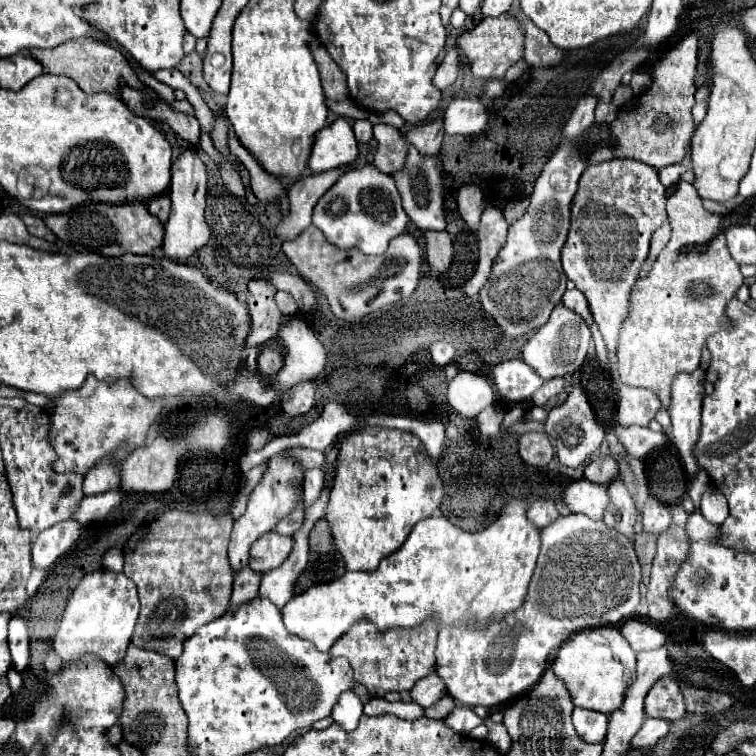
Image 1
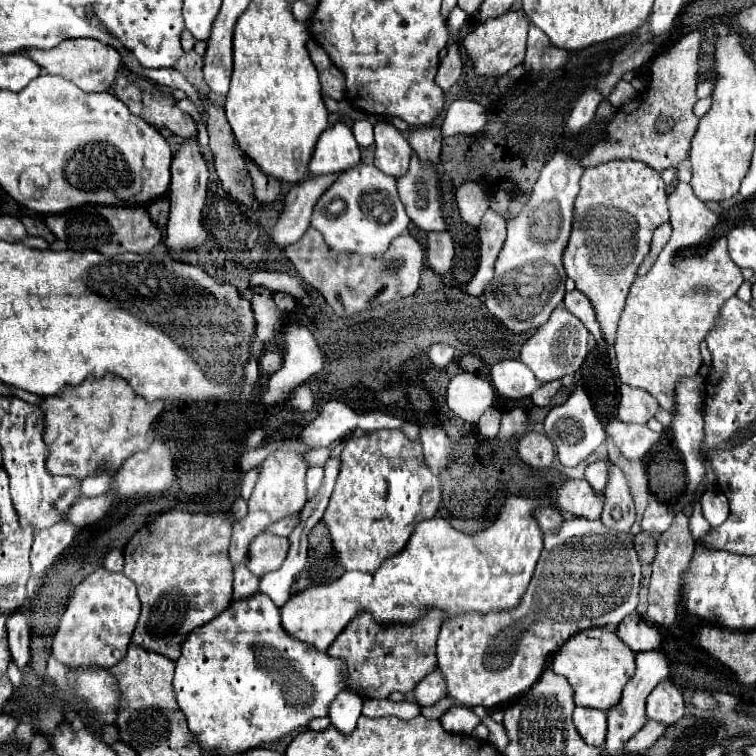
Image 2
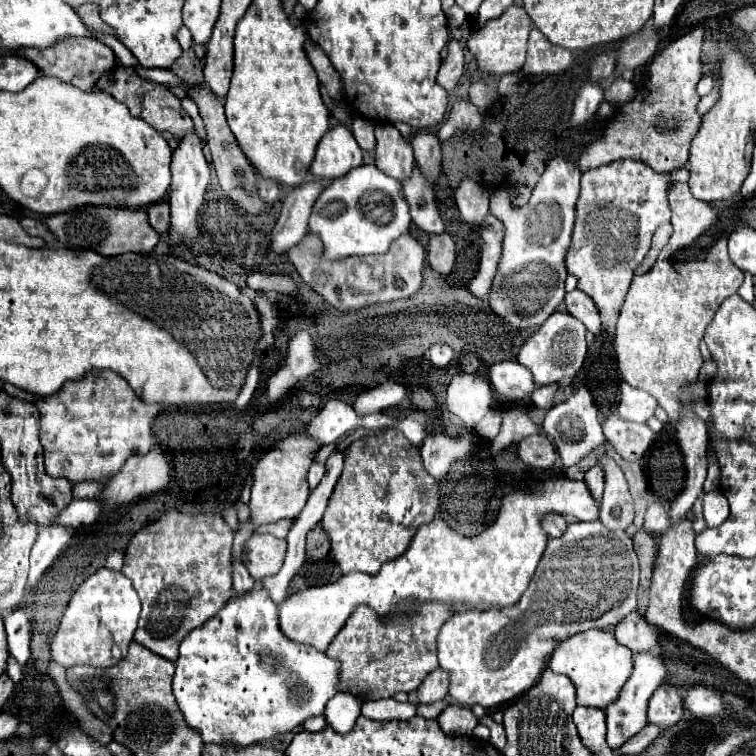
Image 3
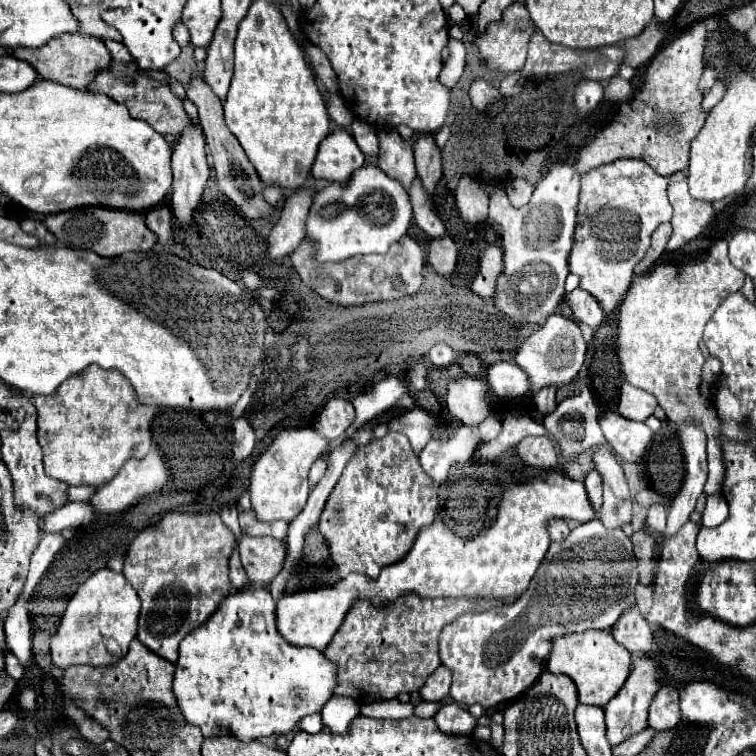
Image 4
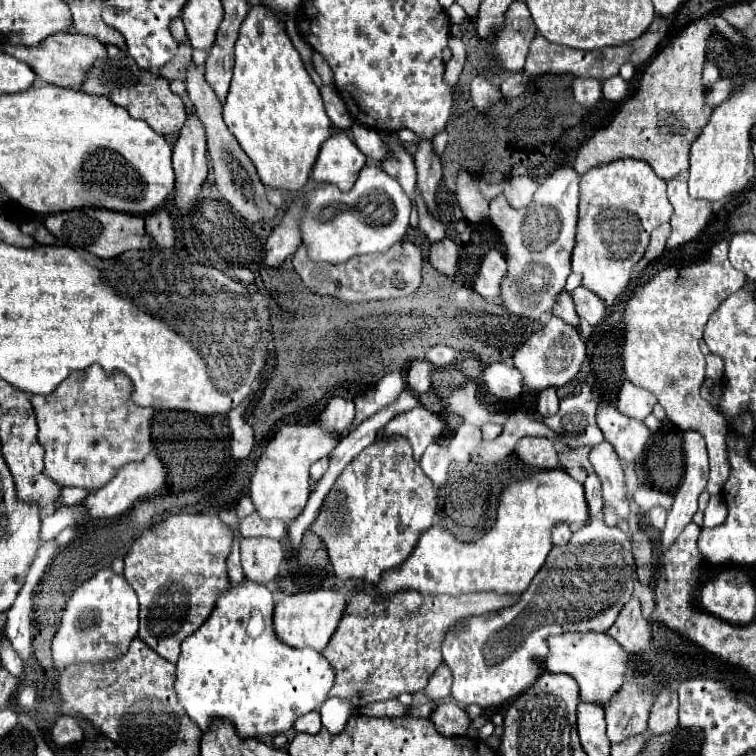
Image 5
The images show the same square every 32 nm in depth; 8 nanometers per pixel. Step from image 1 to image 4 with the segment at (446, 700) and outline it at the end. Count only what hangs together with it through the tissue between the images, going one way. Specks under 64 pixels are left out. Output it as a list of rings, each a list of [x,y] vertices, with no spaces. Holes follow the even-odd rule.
[[[420,702],[418,706],[414,706],[414,716],[432,718],[436,714],[436,708],[440,708],[438,702]]]

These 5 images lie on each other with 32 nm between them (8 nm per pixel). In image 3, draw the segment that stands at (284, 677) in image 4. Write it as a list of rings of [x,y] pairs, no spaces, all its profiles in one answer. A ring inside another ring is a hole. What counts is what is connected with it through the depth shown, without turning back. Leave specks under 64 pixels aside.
[[[254,588],[244,596],[232,596],[216,616],[180,642],[174,696],[188,726],[196,728],[204,742],[250,746],[296,730],[310,716],[322,716],[326,702],[336,694],[338,682],[340,664],[312,646],[292,644],[292,640],[284,638],[276,620],[276,604],[264,588]]]

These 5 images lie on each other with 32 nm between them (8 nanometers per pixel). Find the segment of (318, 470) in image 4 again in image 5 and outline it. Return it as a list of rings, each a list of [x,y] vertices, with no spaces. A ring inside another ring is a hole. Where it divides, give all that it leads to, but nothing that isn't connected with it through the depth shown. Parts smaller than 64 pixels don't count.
[[[328,458],[316,460],[316,462],[312,464],[312,468],[310,468],[310,478],[312,478],[312,482],[318,482],[318,480],[324,476],[326,470],[328,470]]]

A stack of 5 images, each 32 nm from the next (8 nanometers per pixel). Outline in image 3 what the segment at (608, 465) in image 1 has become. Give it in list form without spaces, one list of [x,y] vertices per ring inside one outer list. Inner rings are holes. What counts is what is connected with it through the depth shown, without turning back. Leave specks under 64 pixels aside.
[[[596,466],[588,468],[588,472],[584,476],[584,482],[590,488],[590,494],[592,494],[592,498],[596,502],[600,502],[600,498],[602,498],[602,488],[604,488],[604,482],[602,480],[604,480],[604,476],[600,476],[600,470]]]

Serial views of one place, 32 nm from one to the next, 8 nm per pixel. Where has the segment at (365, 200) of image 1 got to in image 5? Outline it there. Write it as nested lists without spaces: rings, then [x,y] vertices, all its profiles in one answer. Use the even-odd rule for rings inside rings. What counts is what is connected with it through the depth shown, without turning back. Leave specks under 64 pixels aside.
[[[364,166],[350,192],[340,192],[330,184],[304,192],[302,246],[306,246],[312,260],[330,264],[340,264],[356,254],[386,252],[406,236],[410,210],[410,200],[396,178],[388,176],[380,166]]]

